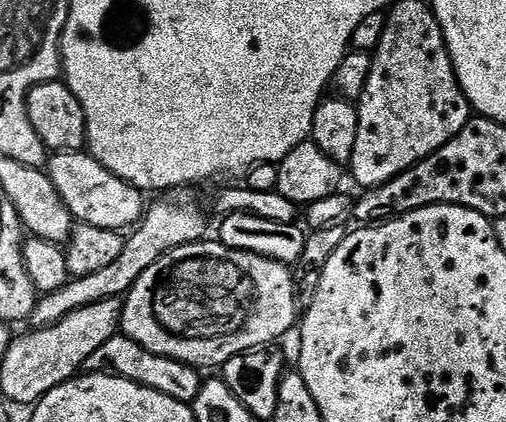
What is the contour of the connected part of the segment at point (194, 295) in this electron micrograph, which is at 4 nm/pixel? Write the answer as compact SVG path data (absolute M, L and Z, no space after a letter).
M204 240L202 242L194 242L188 246L179 246L176 250L171 250L165 256L161 256L161 260L157 260L157 264L153 264L153 268L145 268L145 272L137 280L137 284L133 284L133 288L127 291L125 301L123 302L123 316L121 319L122 333L126 334L128 338L137 340L137 344L141 344L149 352L153 352L157 356L172 358L178 362L185 363L186 366L196 368L204 368L203 366L221 368L233 356L243 354L246 350L258 350L278 343L275 341L282 334L289 333L291 325L293 325L293 330L297 322L297 278L293 270L291 274L291 270L292 267L288 263L278 262L277 260L266 258L253 252L230 250L218 240Z

